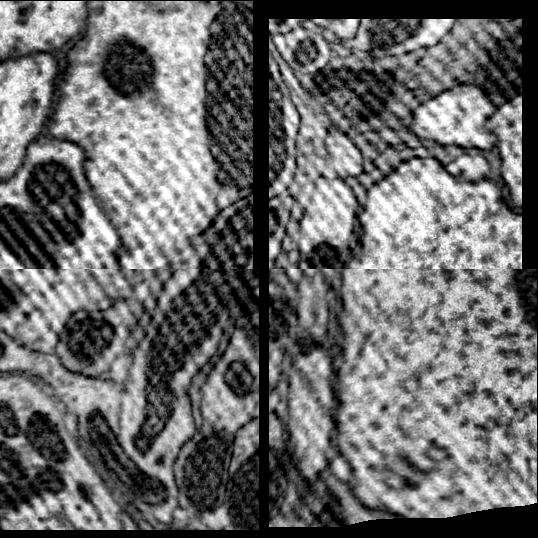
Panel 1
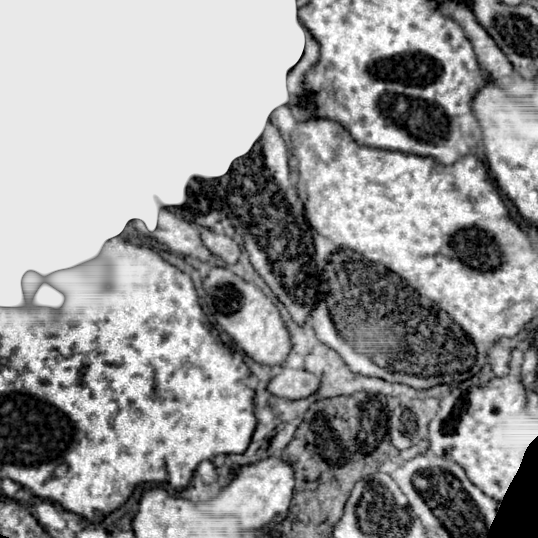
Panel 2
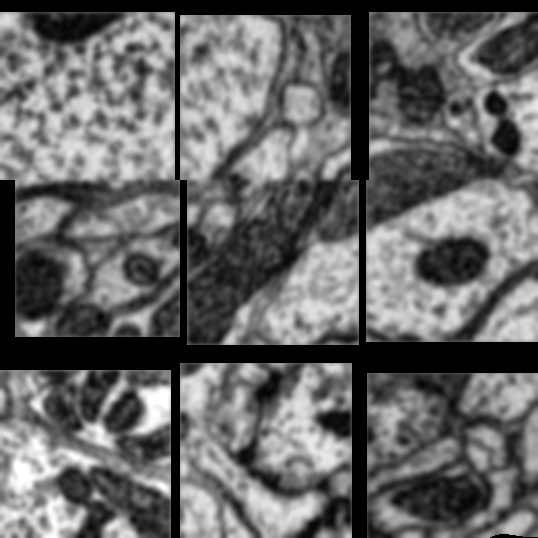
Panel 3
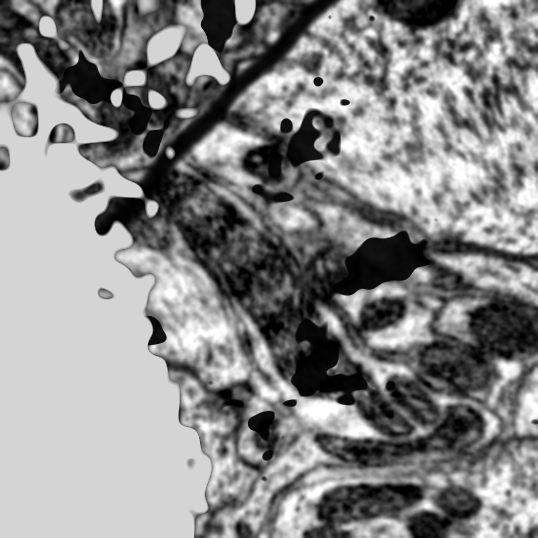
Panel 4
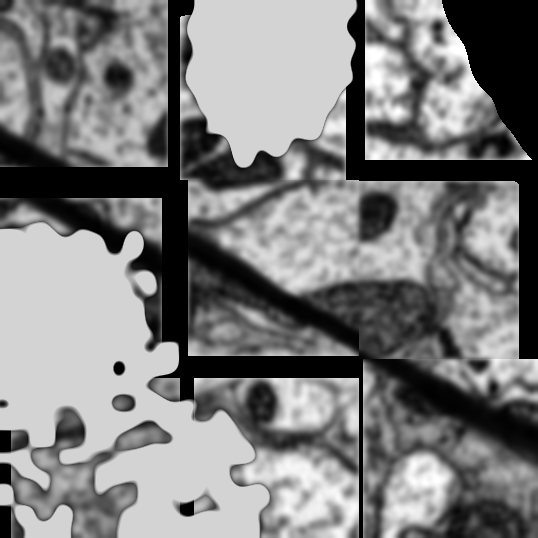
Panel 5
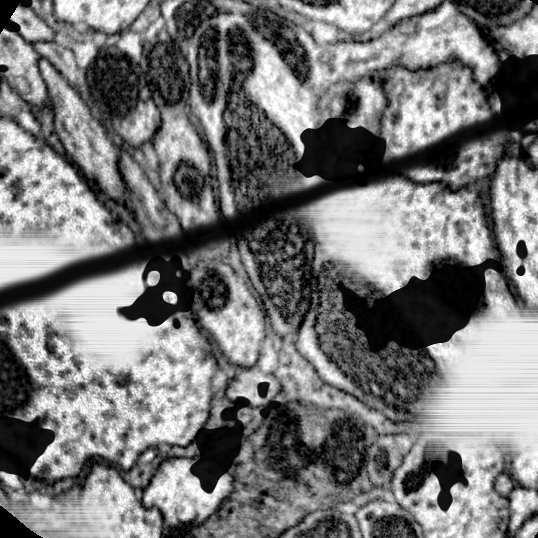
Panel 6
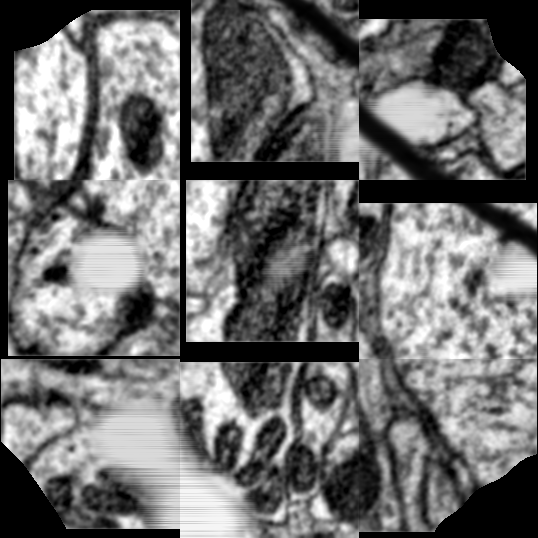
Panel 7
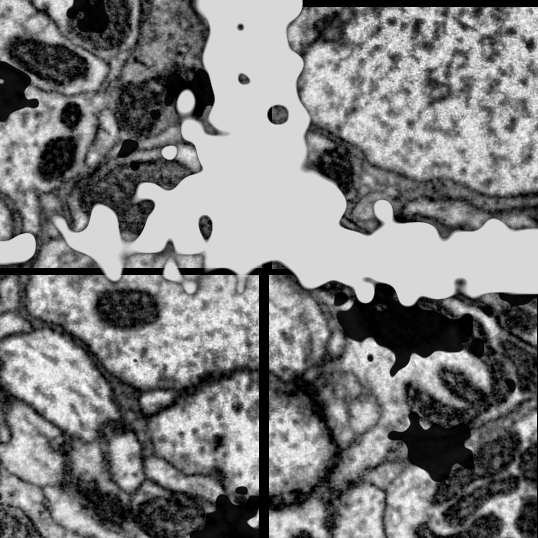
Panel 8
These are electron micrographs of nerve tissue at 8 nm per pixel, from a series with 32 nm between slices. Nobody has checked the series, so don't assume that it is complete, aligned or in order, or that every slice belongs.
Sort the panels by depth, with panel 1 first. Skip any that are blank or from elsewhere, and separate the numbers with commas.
1, 5, 2, 4, 6, 3, 7, 8

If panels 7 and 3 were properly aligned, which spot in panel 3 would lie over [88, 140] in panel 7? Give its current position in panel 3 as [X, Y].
[481, 316]

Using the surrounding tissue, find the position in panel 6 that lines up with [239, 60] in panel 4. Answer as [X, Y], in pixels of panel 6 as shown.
[184, 449]

